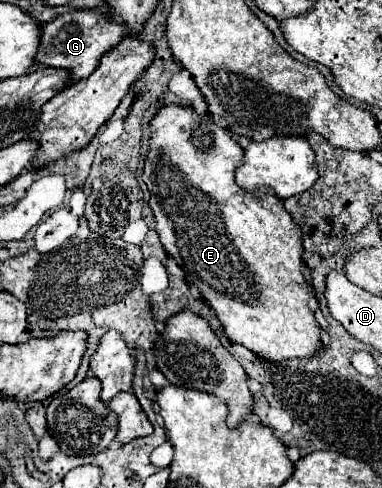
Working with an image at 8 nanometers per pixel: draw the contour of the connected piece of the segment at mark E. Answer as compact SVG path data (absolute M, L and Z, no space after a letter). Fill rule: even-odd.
M165 106L157 112L157 116L151 120L151 150L147 154L147 160L145 160L145 168L143 168L143 180L151 192L151 198L149 198L149 206L151 206L151 212L155 216L155 222L157 222L157 232L159 232L159 238L161 238L161 244L163 248L167 250L169 256L173 256L179 264L179 268L183 268L185 272L185 280L189 284L193 284L203 300L213 308L213 312L217 314L219 322L223 324L227 336L245 346L247 350L255 352L257 356L261 358L267 358L269 362L285 362L285 360L291 360L291 358L311 358L311 356L319 356L321 350L323 350L323 342L321 342L321 328L317 324L317 318L315 318L315 312L309 308L309 300L313 300L313 292L311 292L311 286L309 286L309 280L305 278L303 274L303 268L305 268L305 262L303 262L303 244L301 244L301 226L291 218L291 214L283 208L283 200L277 200L277 196L269 196L269 192L265 192L265 196L249 196L249 192L241 190L237 184L235 184L235 170L241 166L243 162L243 150L241 146L229 136L229 132L221 126L217 126L213 122L211 116L199 116L193 108L189 106Z

